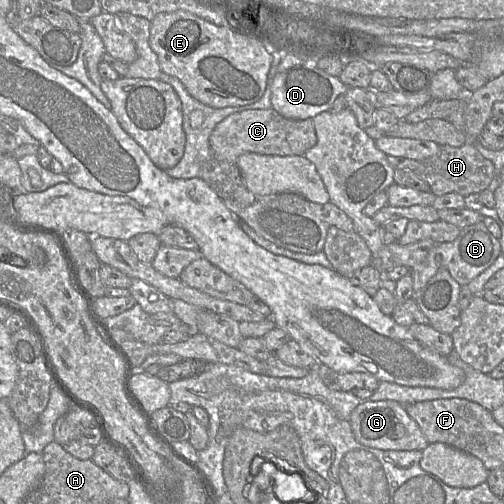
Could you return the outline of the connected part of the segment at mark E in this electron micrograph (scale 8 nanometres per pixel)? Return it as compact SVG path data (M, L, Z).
M188 11L159 13L151 20L149 45L156 53L163 73L178 78L188 93L212 108L244 106L258 101L266 90L272 64L269 48L258 40L244 36L229 25L216 25Z

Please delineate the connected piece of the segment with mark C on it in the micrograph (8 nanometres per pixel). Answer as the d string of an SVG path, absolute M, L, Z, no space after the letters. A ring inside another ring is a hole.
M273 108L232 113L215 126L209 138L212 157L229 163L236 163L237 158L247 152L279 156L304 155L316 142L316 132L311 118L285 118Z

